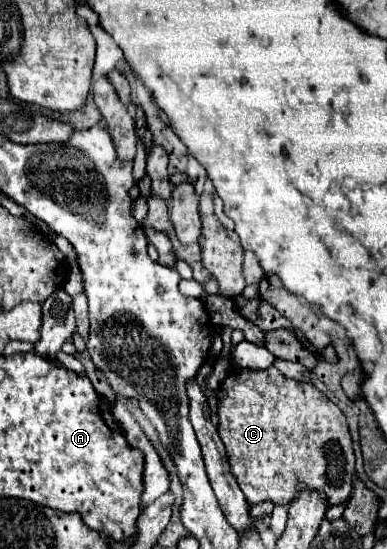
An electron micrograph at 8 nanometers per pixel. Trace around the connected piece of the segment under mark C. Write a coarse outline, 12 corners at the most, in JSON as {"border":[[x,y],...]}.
{"border":[[275,366],[219,386],[247,504],[351,496],[343,412]]}

